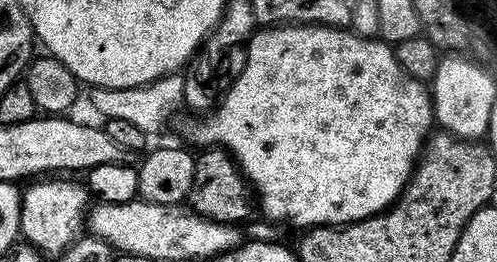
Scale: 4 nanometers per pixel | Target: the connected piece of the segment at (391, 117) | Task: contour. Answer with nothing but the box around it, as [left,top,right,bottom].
[185,23,435,229]

